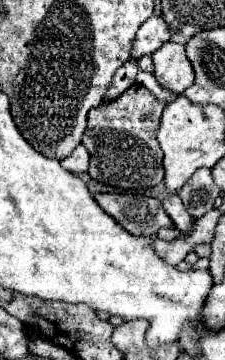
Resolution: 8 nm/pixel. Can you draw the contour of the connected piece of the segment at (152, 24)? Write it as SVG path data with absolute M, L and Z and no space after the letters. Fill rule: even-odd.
M151 16L139 28L135 44L131 48L131 60L137 60L145 54L153 54L169 40L169 28L161 16Z

